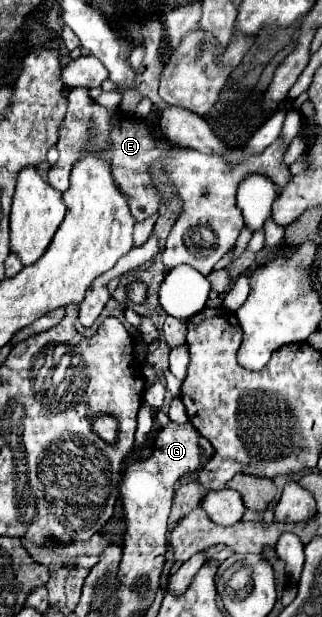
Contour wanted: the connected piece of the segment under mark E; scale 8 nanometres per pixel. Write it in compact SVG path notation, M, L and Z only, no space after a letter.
M73 88L69 90L67 98L69 98L69 110L61 124L59 142L57 142L59 160L49 170L51 188L59 192L65 192L69 188L69 174L85 152L105 154L105 160L109 160L109 166L111 166L111 176L117 188L127 198L133 218L145 220L151 214L155 214L159 210L163 194L155 188L149 176L149 170L159 160L161 148L155 132L151 130L151 124L147 124L147 118L143 120L135 114L125 114L119 108L109 110L105 106L99 106L93 102L87 88Z

